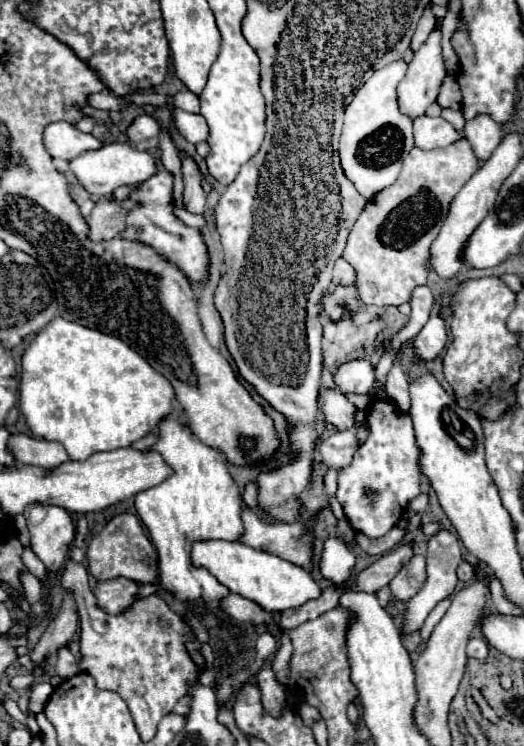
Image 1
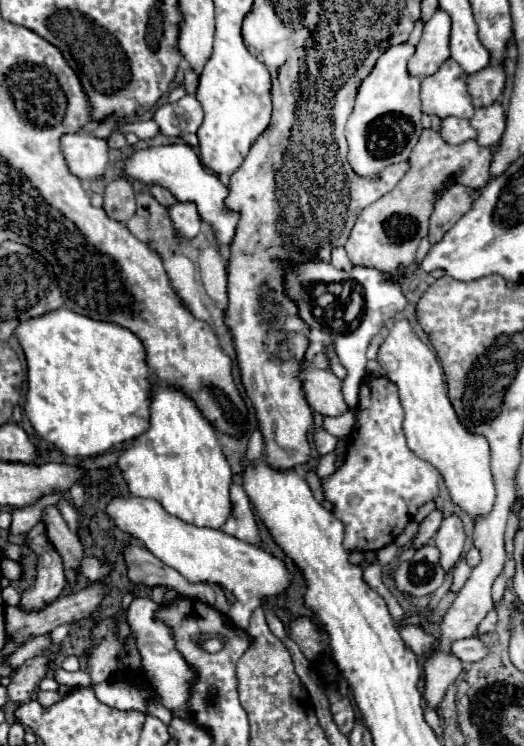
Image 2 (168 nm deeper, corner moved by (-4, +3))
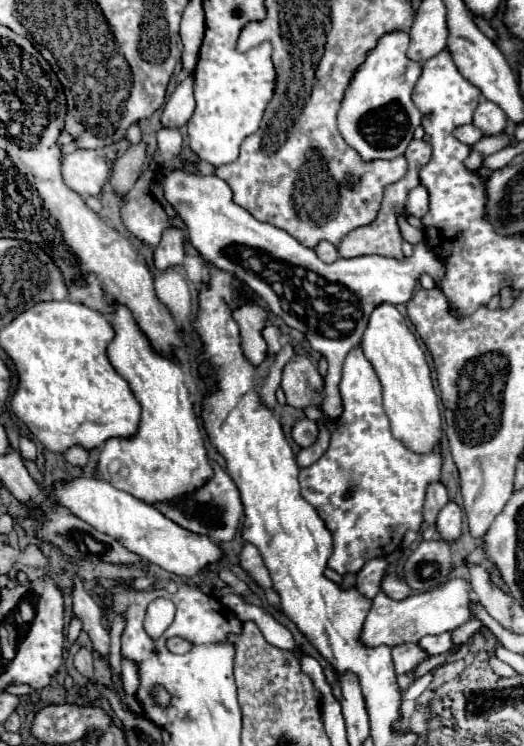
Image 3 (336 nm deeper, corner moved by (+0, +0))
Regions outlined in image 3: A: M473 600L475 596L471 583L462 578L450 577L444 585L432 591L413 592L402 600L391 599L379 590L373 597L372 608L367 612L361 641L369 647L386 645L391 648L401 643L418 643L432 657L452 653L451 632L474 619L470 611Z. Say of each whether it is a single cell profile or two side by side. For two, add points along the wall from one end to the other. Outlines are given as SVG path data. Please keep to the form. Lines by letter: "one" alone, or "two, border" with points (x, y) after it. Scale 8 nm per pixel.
A: two, border (450, 632), (432, 634), (421, 638), (417, 642)

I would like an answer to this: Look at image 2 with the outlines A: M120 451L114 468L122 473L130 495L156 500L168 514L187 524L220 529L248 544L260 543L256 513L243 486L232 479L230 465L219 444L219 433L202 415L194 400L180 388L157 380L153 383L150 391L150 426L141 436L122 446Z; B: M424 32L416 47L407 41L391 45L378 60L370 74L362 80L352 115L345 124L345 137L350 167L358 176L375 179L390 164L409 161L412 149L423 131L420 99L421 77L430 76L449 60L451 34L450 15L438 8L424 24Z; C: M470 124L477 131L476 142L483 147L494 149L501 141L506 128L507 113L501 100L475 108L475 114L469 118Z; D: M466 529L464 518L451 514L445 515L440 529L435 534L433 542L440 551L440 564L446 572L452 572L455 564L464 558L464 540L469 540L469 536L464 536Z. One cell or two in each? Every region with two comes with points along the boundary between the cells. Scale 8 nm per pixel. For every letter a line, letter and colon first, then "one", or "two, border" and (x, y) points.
A: two, border (233, 481), (229, 486), (229, 515), (218, 528)
B: two, border (415, 47), (406, 68), (411, 74), (420, 77)
C: one
D: one

